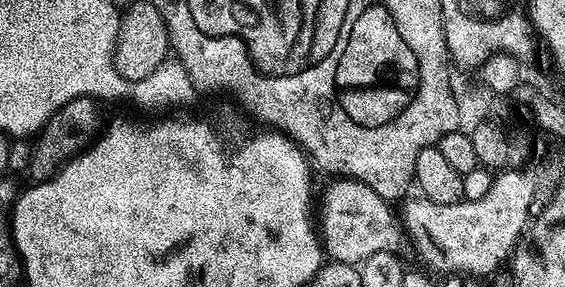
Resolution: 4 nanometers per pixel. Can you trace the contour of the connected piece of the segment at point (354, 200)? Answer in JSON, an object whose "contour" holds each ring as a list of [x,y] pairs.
{"contour":[[[336,177],[324,191],[324,200],[318,211],[318,238],[322,250],[333,263],[359,265],[366,257],[383,251],[399,252],[402,231],[398,219],[392,216],[389,200],[378,197],[370,185],[359,183],[356,179]]]}

